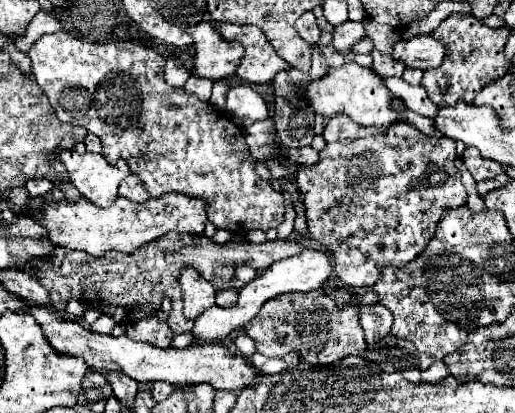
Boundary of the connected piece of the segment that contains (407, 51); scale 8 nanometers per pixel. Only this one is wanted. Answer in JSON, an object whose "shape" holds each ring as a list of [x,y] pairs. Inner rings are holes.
{"shape":[[[415,36],[411,40],[401,38],[393,46],[391,56],[397,62],[403,62],[405,66],[429,70],[429,68],[441,66],[441,60],[445,56],[445,46],[443,46],[443,42],[435,40],[433,36]]]}

